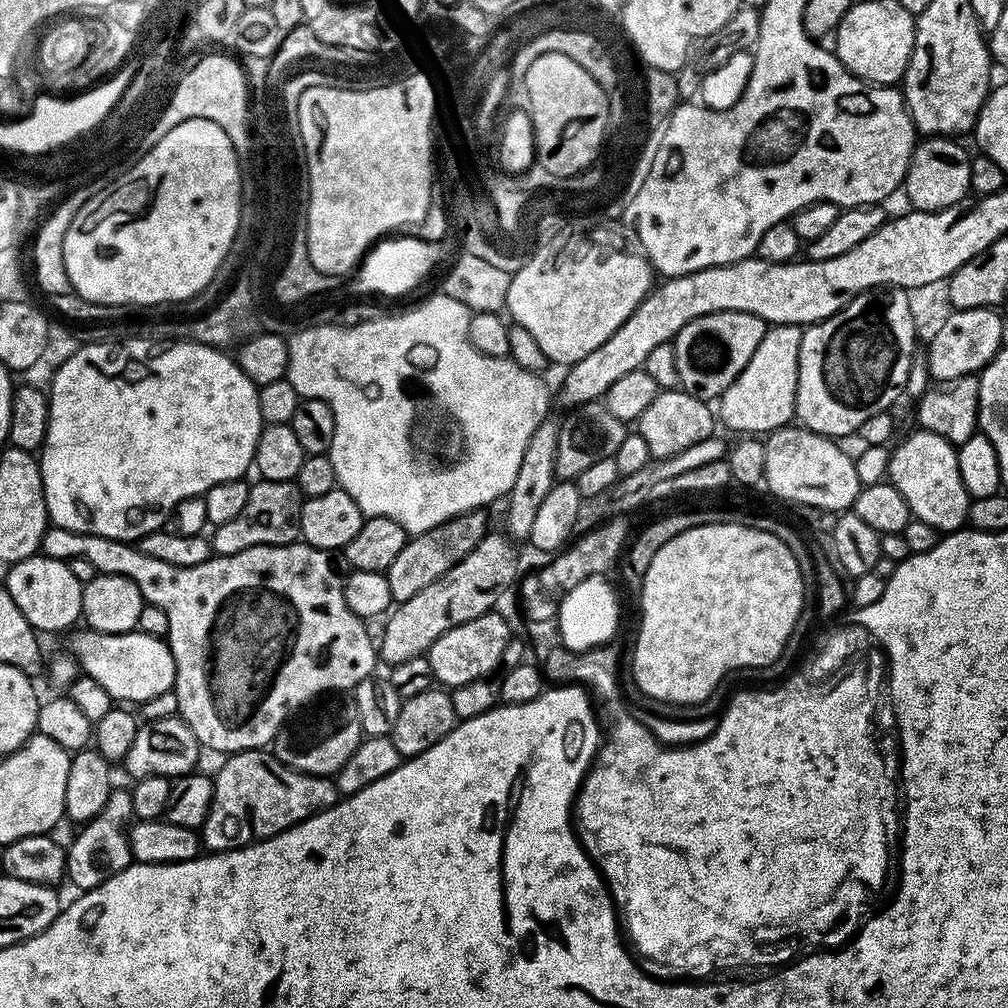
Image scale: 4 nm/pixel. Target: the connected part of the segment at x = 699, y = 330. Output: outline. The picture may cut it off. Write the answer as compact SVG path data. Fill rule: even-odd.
M715 312L686 322L674 341L680 388L702 401L719 401L730 382L746 370L746 362L754 358L754 350L758 350L758 342L762 342L765 331L762 318L745 312Z

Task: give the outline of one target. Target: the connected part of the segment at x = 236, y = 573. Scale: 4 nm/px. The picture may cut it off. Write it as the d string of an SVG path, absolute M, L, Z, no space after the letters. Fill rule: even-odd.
M52 526L49 527L48 533L44 536L42 552L43 555L65 562L74 558L86 558L86 562L91 562L95 566L97 573L130 578L134 582L134 586L138 586L145 604L153 604L158 606L158 610L166 610L166 618L170 621L170 630L166 639L176 663L174 697L176 696L176 704L180 707L178 715L188 725L189 730L196 736L200 745L214 747L221 754L267 749L275 741L281 728L305 704L317 699L321 694L328 694L333 690L355 689L358 682L362 682L377 671L378 648L374 643L374 636L371 636L364 629L367 628L365 621L361 620L359 616L355 616L350 610L350 606L346 606L341 573L338 574L332 569L332 560L328 557L331 555L325 549L315 548L303 542L279 544L278 546L254 546L250 550L242 550L233 556L213 555L211 560L202 562L198 566L179 568L178 566L170 566L170 562L162 562L158 558L150 558L146 554L142 554L140 547L132 542L111 540L101 536L87 536L81 532L71 532L65 528Z

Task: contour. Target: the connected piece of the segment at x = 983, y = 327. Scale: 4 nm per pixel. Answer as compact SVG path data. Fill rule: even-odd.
M975 308L974 310L956 310L951 313L942 330L930 338L928 350L926 350L928 373L936 382L951 382L963 376L974 376L979 374L992 359L995 358L997 350L1002 347L1000 340L1004 336L1004 320L999 316L996 308Z

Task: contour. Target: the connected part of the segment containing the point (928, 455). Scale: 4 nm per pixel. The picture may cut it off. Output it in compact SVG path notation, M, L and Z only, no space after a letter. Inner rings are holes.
M915 431L891 449L887 479L896 487L898 494L906 498L906 506L915 519L934 526L942 534L963 529L968 518L970 497L962 482L962 474L958 474L956 448L938 434Z

